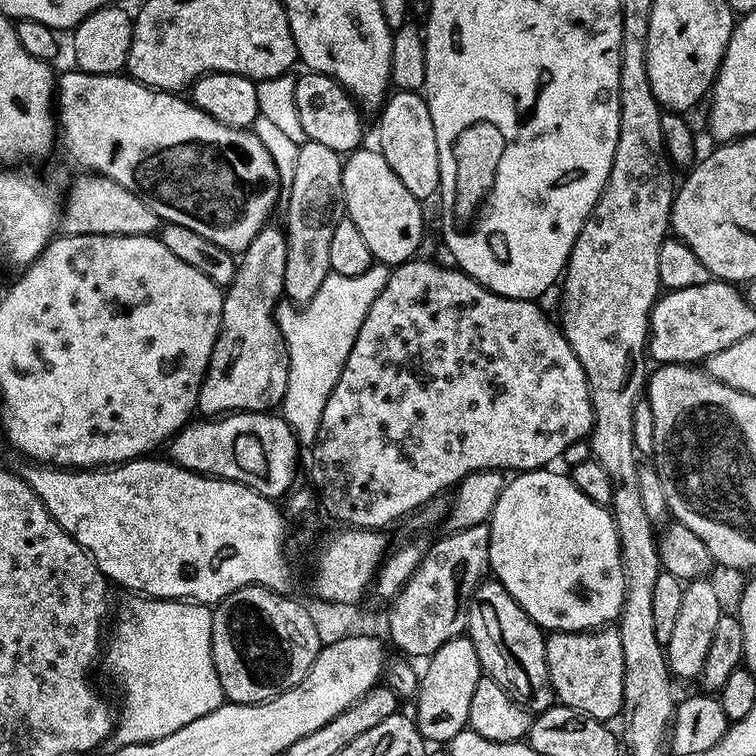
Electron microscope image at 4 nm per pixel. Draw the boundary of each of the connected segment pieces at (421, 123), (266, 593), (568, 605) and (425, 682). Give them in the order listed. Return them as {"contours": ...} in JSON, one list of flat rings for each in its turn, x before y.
{"contours":[[[393,91,379,109,379,152,390,162,390,170,414,198,421,202,435,197,440,191,440,167,438,166,438,138,434,138,434,122,430,122,430,110,420,92]],[[251,584,234,590,212,608,212,657,225,701,266,702,306,678,322,643,308,608,290,597,261,584]],[[542,467,531,472,521,472,513,475,513,480,511,477,505,483,502,494,498,494,498,502,494,502,494,510,486,521,488,533,490,534,488,566,491,575,499,580,500,585,510,594,510,598,514,598,514,602,518,602,518,606,522,606,522,610,526,610,526,614,539,628,543,628,549,633,591,632,619,621,620,611,624,605,624,567,622,566,618,530,611,511,603,504,590,502,590,498,586,498,586,494,582,494,582,490,578,490,578,486,574,486,571,475,564,473,563,476,560,472,548,471,552,470]],[[464,634,438,646,436,653,427,657,425,664,428,665,422,668,420,686,414,699,416,728,424,735,425,741,432,743,433,740,444,746,454,738,454,734,468,727,470,701,474,698,474,686,478,686,482,669,474,642]]]}

